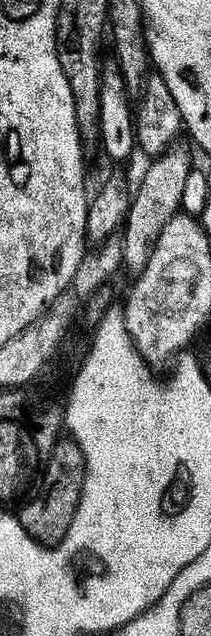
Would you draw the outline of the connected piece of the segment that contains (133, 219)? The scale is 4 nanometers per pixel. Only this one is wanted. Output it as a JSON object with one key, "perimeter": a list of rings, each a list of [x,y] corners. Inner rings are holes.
{"perimeter":[[[184,143],[175,145],[169,152],[150,163],[151,166],[142,179],[138,193],[136,191],[131,200],[130,211],[122,233],[122,236],[124,235],[122,261],[125,271],[132,279],[138,278],[147,269],[155,242],[163,233],[164,227],[181,212],[186,183],[194,168],[192,155],[184,145]]]}

